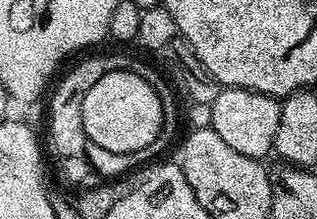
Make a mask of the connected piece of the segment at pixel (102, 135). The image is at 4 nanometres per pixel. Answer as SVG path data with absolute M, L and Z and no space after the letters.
M111 72L90 86L86 102L82 102L82 126L90 142L98 142L98 146L114 150L114 154L130 154L150 146L150 142L158 138L158 130L164 121L163 109L160 95L146 78L138 78L138 74L129 72Z

